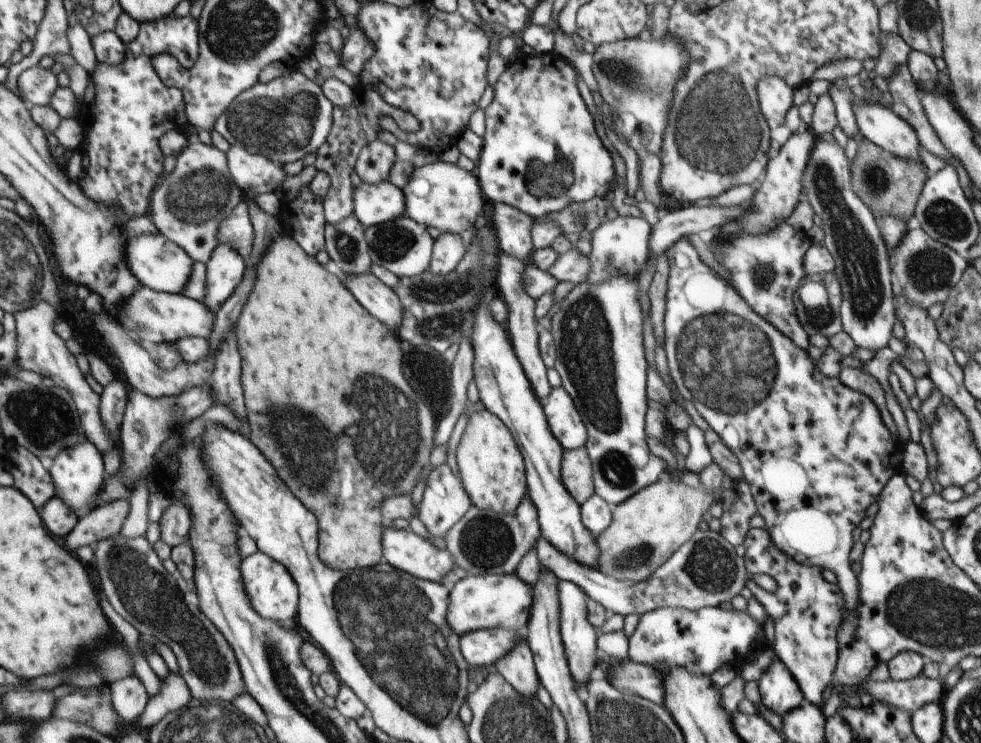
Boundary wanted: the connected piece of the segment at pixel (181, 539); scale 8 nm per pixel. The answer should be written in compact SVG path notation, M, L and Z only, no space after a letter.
M180 502L172 503L159 520L161 539L168 546L175 547L189 542L193 526L190 511Z

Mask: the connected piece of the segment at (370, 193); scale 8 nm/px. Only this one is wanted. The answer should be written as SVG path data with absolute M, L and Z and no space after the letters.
M389 180L373 185L362 182L353 192L353 203L353 214L364 228L405 216L403 190Z

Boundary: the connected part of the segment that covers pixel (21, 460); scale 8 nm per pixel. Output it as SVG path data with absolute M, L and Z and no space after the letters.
M13 438L7 439L5 467L14 479L13 487L22 492L40 511L57 494L49 469Z

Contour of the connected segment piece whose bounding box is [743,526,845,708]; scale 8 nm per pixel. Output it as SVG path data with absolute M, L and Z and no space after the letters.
M751 526L743 544L746 547L743 559L749 575L769 574L777 584L775 592L762 589L752 578L748 579L745 584L751 590L753 597L765 608L767 616L772 618L772 622L774 622L776 639L773 649L775 650L775 657L780 659L794 675L805 700L822 708L825 695L832 684L833 672L839 655L837 634L838 628L841 627L845 618L843 592L837 584L827 582L822 577L824 570L822 567L800 564L784 555L779 548L774 546L766 529Z

